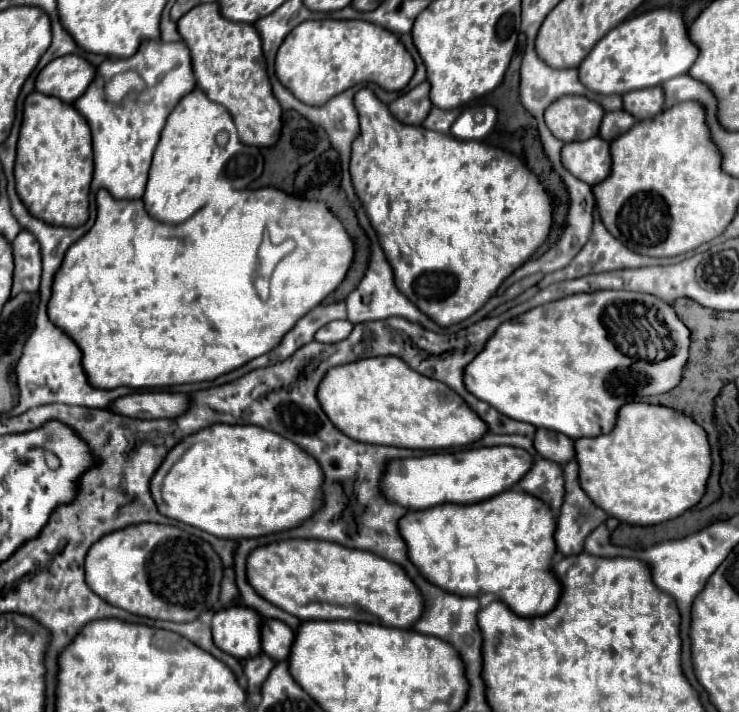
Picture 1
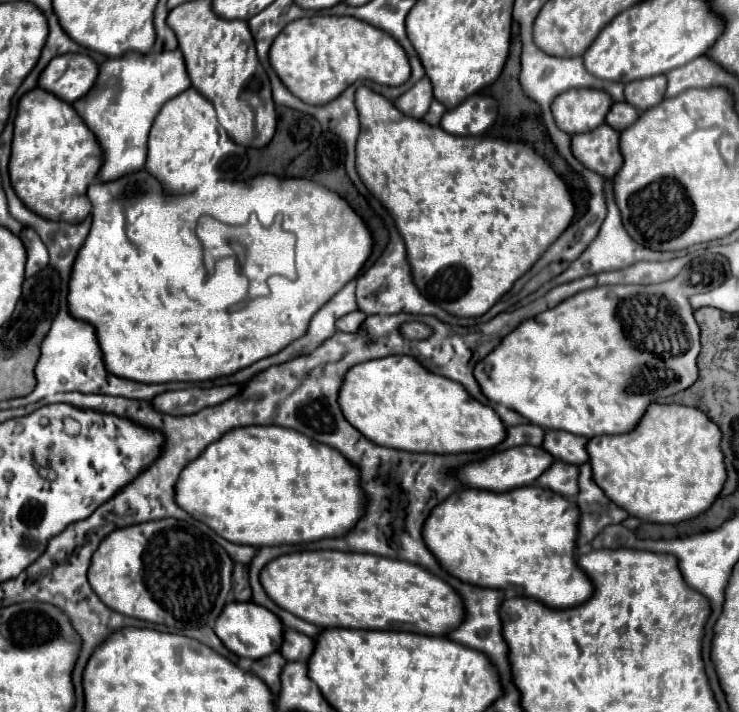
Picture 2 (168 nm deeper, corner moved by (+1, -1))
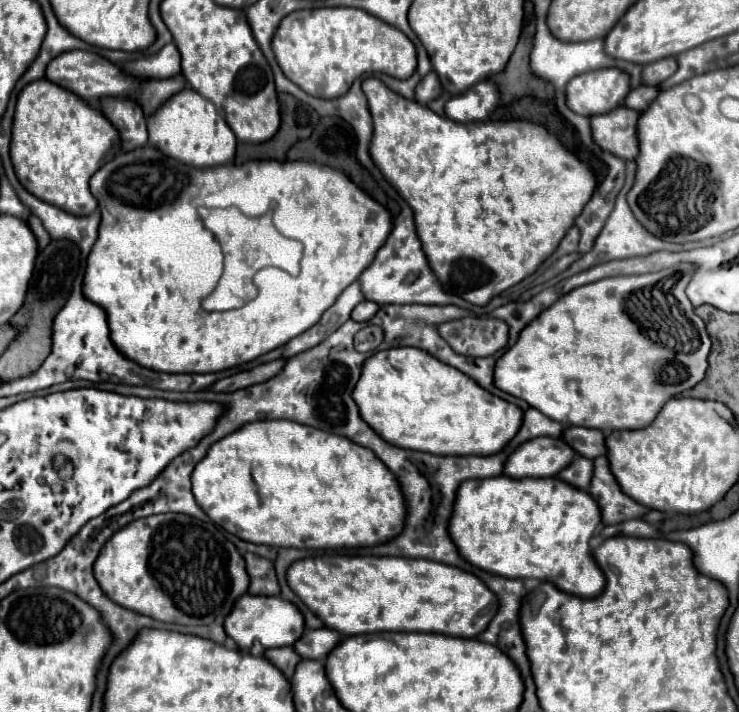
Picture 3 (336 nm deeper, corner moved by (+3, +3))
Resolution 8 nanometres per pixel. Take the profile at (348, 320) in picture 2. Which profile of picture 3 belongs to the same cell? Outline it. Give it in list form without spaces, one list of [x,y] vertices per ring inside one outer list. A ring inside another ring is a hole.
[[[361,301],[361,303],[353,309],[351,319],[355,319],[355,321],[369,321],[377,311],[379,311],[379,305],[377,305],[377,303],[373,303],[373,301]]]

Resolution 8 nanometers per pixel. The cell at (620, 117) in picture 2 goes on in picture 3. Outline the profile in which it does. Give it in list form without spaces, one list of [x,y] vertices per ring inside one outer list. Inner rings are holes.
[[[641,85],[637,89],[633,89],[627,99],[625,99],[625,105],[631,107],[631,109],[637,109],[637,111],[645,111],[659,95],[659,87],[653,87],[653,85]]]

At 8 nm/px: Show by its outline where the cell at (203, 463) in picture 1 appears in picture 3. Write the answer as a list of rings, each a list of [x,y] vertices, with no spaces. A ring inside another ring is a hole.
[[[253,421],[213,443],[193,471],[193,491],[203,511],[225,531],[243,541],[269,547],[375,547],[395,539],[407,517],[401,485],[375,453],[343,435],[297,421]]]

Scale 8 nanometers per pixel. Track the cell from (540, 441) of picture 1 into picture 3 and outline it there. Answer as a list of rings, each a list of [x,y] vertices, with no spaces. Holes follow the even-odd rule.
[[[567,427],[563,433],[563,439],[567,439],[567,443],[571,443],[571,447],[575,447],[577,453],[587,459],[595,459],[595,457],[607,453],[605,435],[599,429]]]

